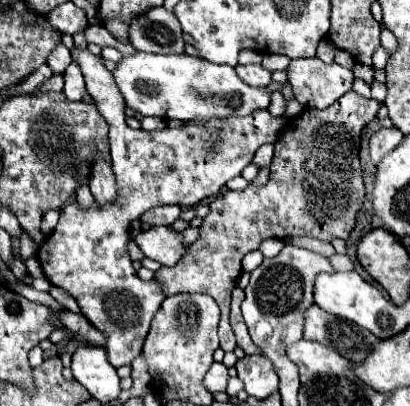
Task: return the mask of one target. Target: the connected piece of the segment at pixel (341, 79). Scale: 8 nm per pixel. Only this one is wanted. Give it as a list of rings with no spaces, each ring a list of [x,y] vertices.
[[[297,58],[287,66],[293,96],[305,108],[327,108],[353,86],[353,72],[315,58]]]

